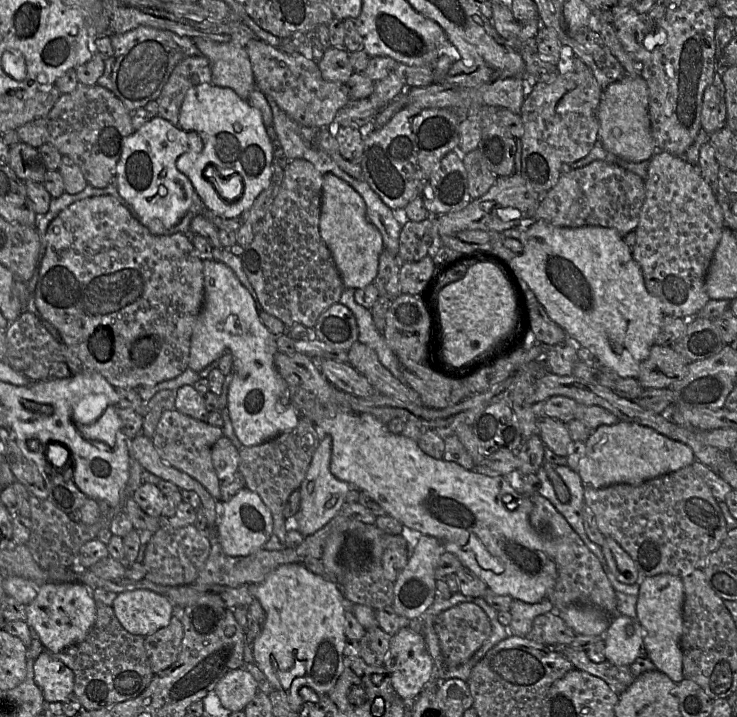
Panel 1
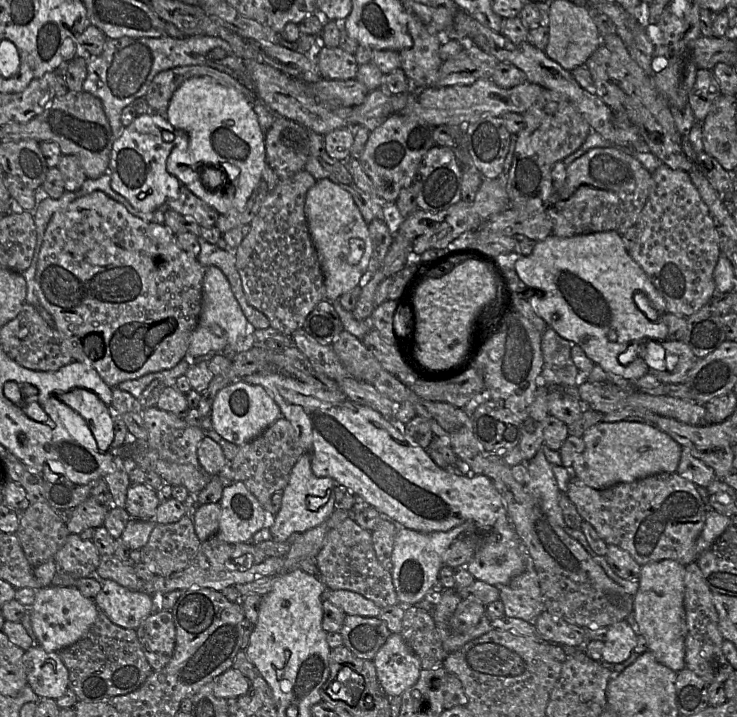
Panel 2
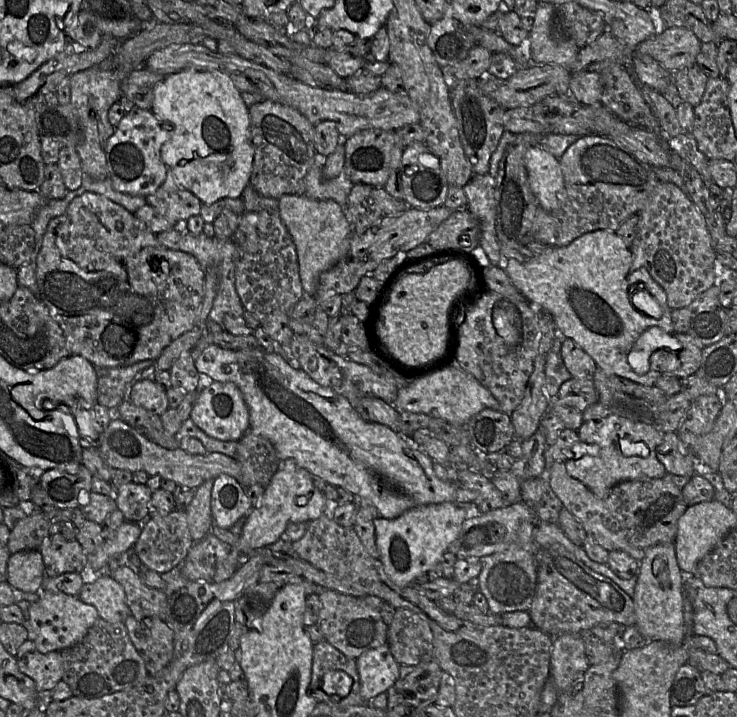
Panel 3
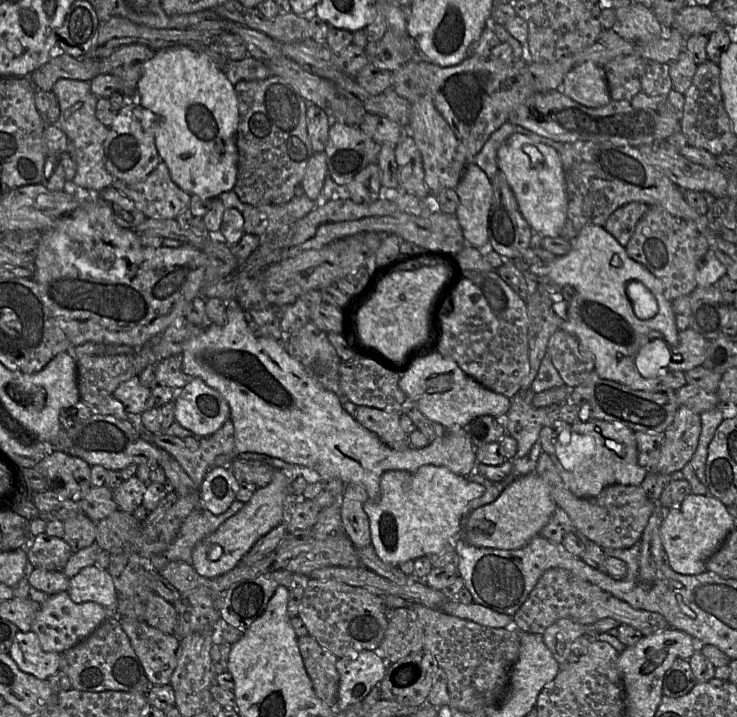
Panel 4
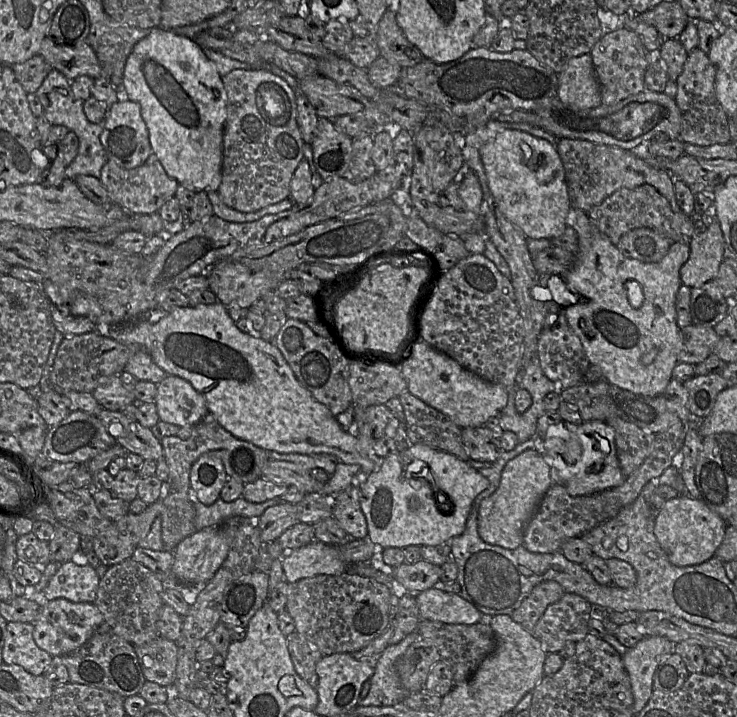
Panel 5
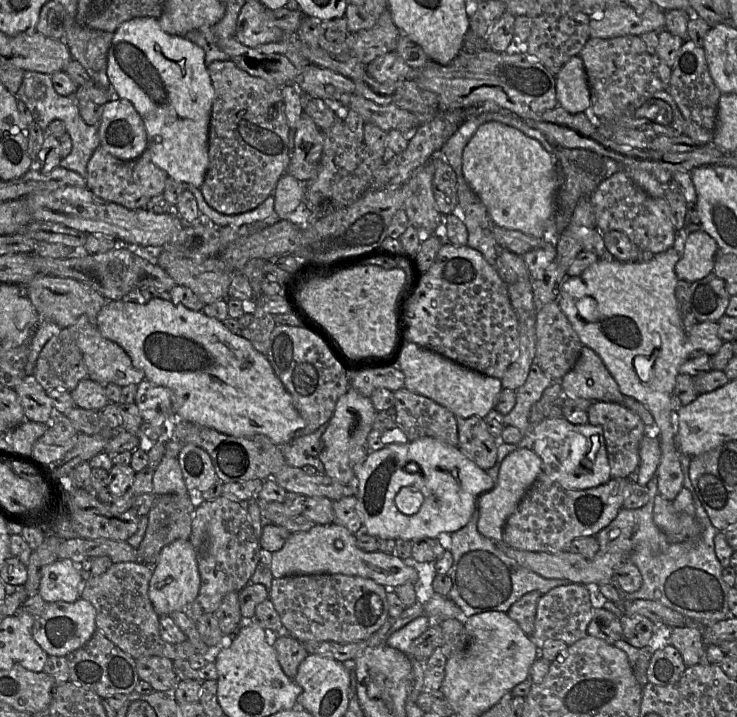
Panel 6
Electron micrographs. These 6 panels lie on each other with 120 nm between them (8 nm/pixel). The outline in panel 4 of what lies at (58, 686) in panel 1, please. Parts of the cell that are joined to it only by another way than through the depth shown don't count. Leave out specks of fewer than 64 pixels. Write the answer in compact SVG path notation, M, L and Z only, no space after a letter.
M31 630L16 634L9 652L18 668L41 680L48 680L60 669L60 653L45 652L38 636Z

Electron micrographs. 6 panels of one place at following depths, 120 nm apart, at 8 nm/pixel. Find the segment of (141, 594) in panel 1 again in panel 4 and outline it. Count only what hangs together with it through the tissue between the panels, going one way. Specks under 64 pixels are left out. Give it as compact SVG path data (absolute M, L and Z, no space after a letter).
M95 566L85 567L70 578L67 593L76 604L95 602L111 613L118 602L112 576L107 570Z

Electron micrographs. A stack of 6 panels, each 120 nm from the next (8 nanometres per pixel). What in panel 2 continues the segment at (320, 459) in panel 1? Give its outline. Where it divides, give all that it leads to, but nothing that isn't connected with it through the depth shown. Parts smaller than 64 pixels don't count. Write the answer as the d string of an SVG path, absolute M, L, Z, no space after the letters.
M309 453L303 454L294 465L287 486L282 491L282 503L269 527L271 540L284 542L295 532L304 533L326 521L336 509L334 486L336 482L330 477L318 477L311 469Z

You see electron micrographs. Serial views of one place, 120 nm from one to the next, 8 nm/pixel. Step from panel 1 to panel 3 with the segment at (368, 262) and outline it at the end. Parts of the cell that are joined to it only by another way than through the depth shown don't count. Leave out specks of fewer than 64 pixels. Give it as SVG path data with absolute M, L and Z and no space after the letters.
M287 194L278 199L279 215L297 251L299 274L305 295L315 295L321 274L342 260L354 234L346 208L334 200L315 200Z

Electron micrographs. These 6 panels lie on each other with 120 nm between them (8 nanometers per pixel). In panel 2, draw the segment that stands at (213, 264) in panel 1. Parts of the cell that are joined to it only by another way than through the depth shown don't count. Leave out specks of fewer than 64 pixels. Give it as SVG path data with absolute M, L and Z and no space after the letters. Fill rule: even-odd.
M216 266L206 267L202 311L190 337L188 355L183 360L194 359L211 352L223 352L226 348L231 348L235 352L237 343L240 343L250 331L250 324L243 314L224 273ZM240 381L227 385L217 393L209 417L214 430L222 438L242 446L258 437L280 419L282 414L279 406L262 386Z

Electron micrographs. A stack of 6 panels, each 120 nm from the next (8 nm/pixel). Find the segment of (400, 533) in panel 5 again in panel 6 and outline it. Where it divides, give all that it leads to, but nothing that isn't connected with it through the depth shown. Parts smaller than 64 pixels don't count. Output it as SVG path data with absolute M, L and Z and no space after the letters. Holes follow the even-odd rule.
M422 437L403 444L390 444L385 448L370 451L355 477L357 511L361 516L362 532L376 538L404 539L414 541L421 538L437 538L441 533L453 533L467 525L477 498L495 486L485 470L478 467L457 446L448 445L438 439ZM401 488L416 489L423 495L419 511L405 515L397 508L395 498Z

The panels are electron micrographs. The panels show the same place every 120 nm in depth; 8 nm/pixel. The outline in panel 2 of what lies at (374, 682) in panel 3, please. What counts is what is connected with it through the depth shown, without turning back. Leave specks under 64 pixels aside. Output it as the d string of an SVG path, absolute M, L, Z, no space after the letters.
M392 633L372 660L388 697L401 696L419 679L422 666L400 633Z

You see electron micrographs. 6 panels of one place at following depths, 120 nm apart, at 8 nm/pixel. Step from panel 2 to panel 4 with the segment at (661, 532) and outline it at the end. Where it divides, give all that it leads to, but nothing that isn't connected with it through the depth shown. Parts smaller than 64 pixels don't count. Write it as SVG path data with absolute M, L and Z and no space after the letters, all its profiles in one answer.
M544 451L539 456L535 472L549 485L551 496L557 506L565 511L578 532L590 541L597 543L602 548L614 549L630 548L640 542L654 510L654 504L641 485L614 484L604 488L595 497L577 497L565 486L552 457Z

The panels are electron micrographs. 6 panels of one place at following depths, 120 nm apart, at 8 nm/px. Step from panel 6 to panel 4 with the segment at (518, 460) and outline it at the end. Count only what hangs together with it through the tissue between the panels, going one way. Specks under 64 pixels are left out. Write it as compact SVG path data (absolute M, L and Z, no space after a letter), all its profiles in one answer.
M535 473L516 478L492 503L481 506L462 518L462 530L458 537L475 547L513 550L524 547L553 515L557 504L549 485Z

